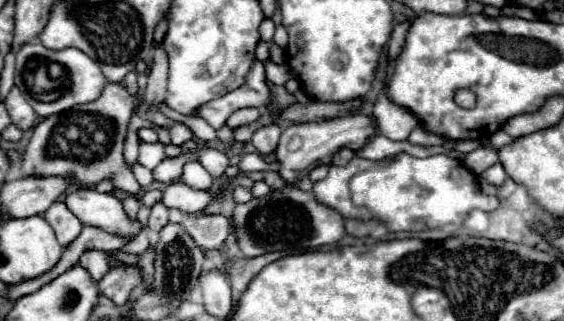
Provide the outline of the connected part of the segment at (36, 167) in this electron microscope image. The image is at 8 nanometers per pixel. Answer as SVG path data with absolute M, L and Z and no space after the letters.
M107 83L99 99L47 117L33 129L33 137L23 155L23 177L61 177L71 179L71 185L83 187L111 179L117 189L137 195L141 185L133 179L131 169L123 161L123 143L139 103L141 101L129 95L119 83Z

